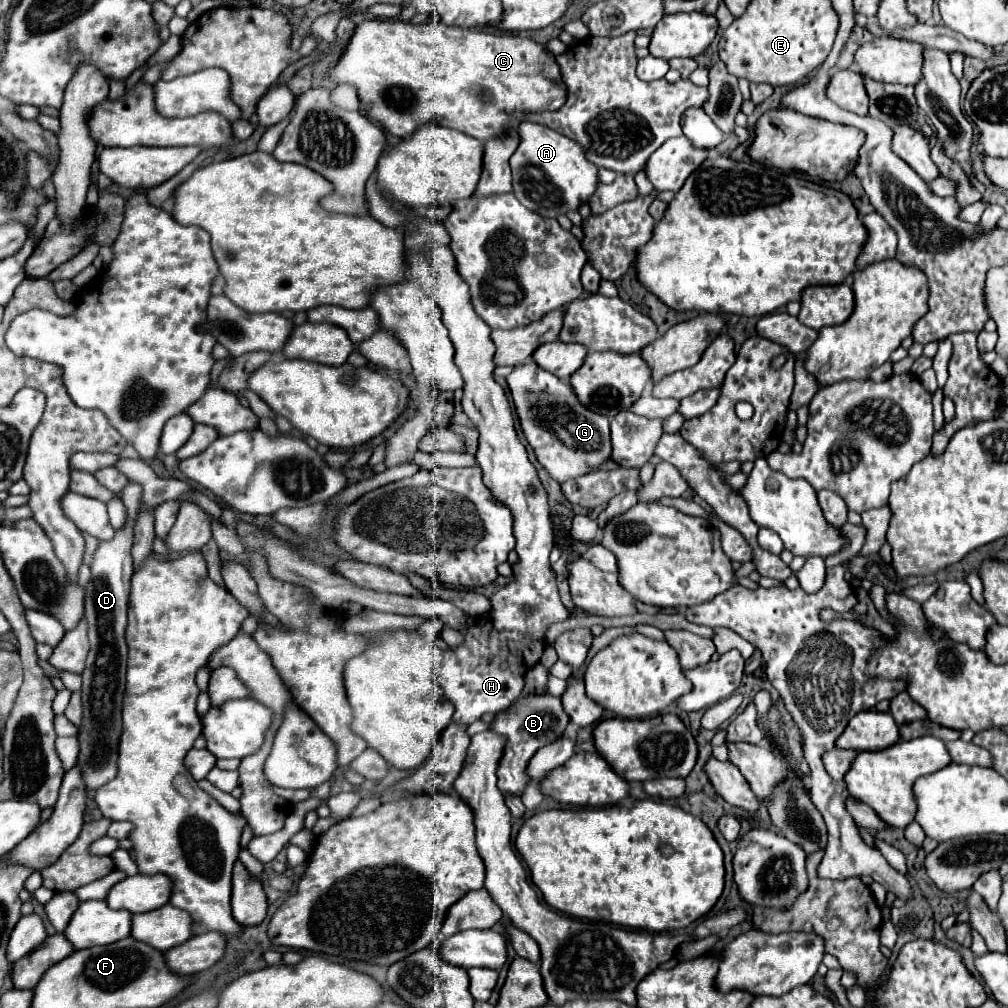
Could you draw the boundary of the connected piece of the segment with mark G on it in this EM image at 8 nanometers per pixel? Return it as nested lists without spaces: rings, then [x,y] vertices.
[[[534,360],[516,366],[506,376],[512,402],[522,426],[522,432],[532,446],[538,462],[556,480],[564,482],[580,474],[588,474],[610,458],[610,424],[602,414],[586,408],[574,394],[570,382],[562,382]]]

